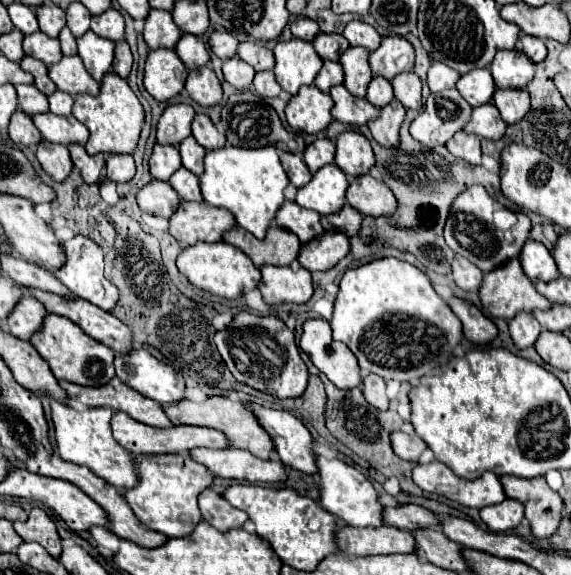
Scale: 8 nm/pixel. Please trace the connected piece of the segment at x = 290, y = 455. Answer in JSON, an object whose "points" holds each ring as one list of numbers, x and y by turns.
{"points":[[245,403,245,405,253,411,259,425,271,437,283,465,289,465,297,471,313,475,315,473,313,449,311,449,313,437,303,425,303,421,291,415,289,411,267,409,257,403]]}

